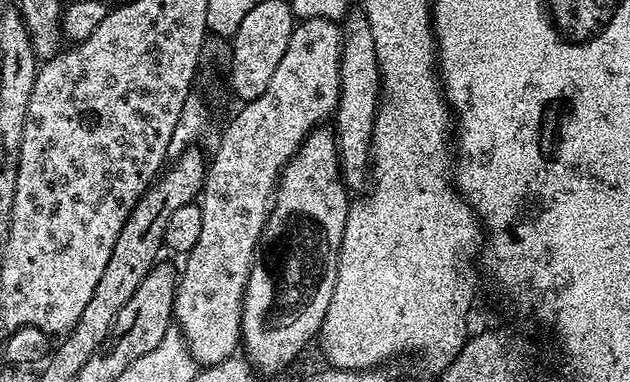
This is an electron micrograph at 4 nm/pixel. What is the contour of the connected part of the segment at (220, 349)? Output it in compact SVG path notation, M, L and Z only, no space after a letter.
M316 16L293 27L290 46L282 54L282 62L274 69L274 78L258 98L247 101L244 108L228 124L224 141L216 148L216 161L208 165L208 176L204 179L202 199L202 234L194 246L183 257L184 268L179 269L174 298L174 324L184 336L190 354L197 365L217 364L237 355L240 343L240 319L242 302L248 276L252 273L252 262L258 255L258 245L264 235L264 223L272 211L276 186L280 182L280 171L302 146L302 142L313 128L319 128L324 120L336 111L340 96L340 50L342 28L332 20Z

